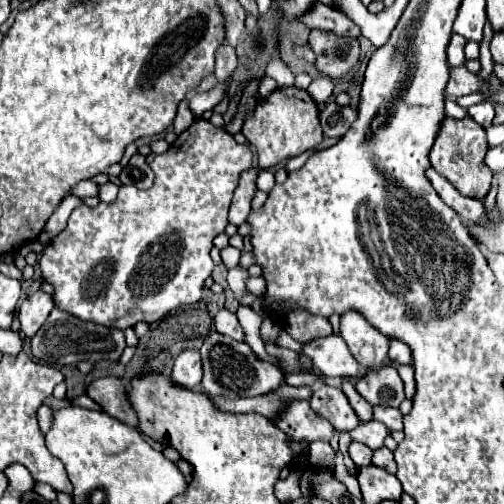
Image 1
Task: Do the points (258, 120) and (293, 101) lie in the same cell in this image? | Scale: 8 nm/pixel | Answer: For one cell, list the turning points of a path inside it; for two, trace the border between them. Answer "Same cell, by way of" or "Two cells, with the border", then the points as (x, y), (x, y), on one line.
Same cell, by way of (277, 114)

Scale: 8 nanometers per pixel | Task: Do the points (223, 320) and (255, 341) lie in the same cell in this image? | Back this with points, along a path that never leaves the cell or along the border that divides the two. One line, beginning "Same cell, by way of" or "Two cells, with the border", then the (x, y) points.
Two cells, with the border (236, 313), (237, 319), (239, 320), (241, 327), (243, 327), (243, 331), (246, 335), (245, 342)

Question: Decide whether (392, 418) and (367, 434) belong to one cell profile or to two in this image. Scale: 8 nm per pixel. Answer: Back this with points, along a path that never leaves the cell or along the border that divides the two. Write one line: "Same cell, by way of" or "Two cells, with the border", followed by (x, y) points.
Two cells, with the border (372, 420), (384, 423), (390, 432)

